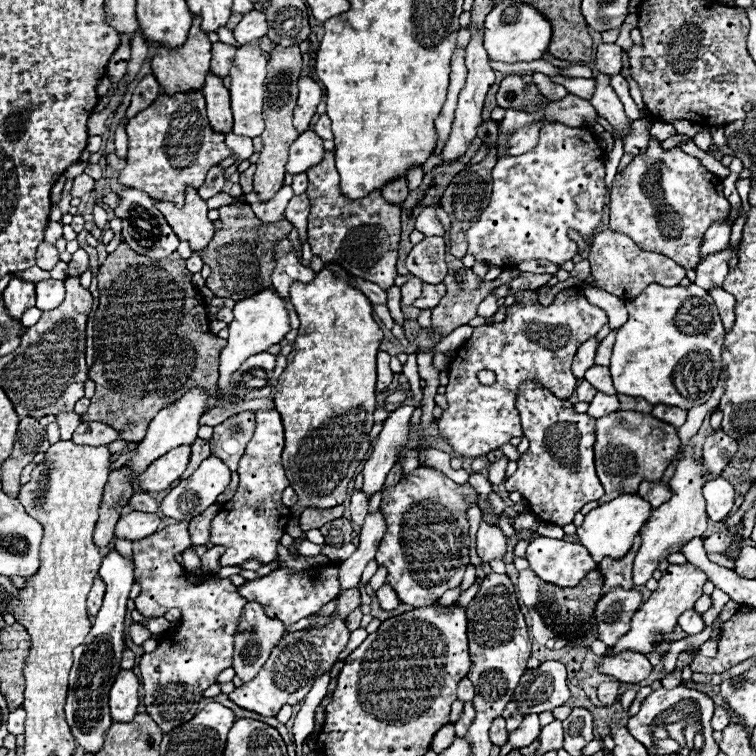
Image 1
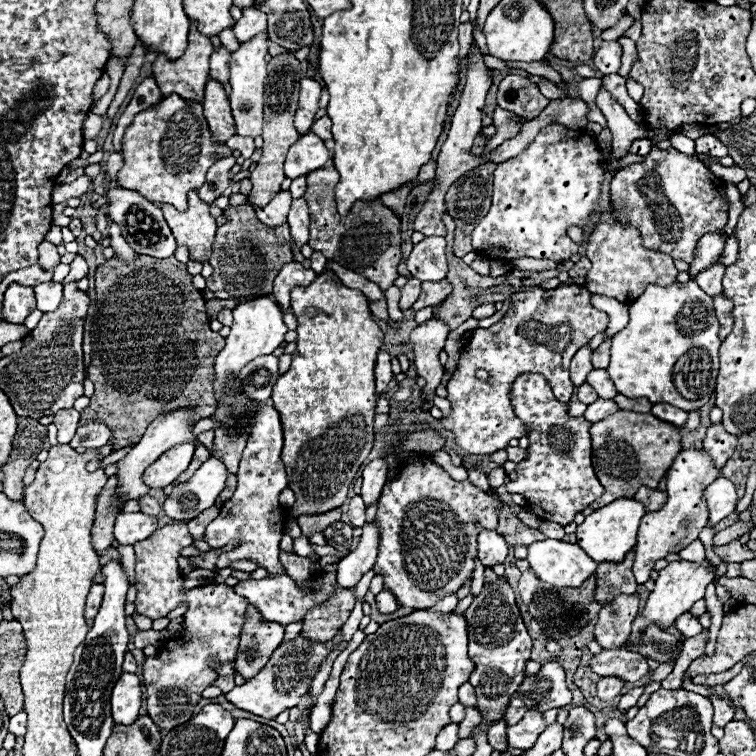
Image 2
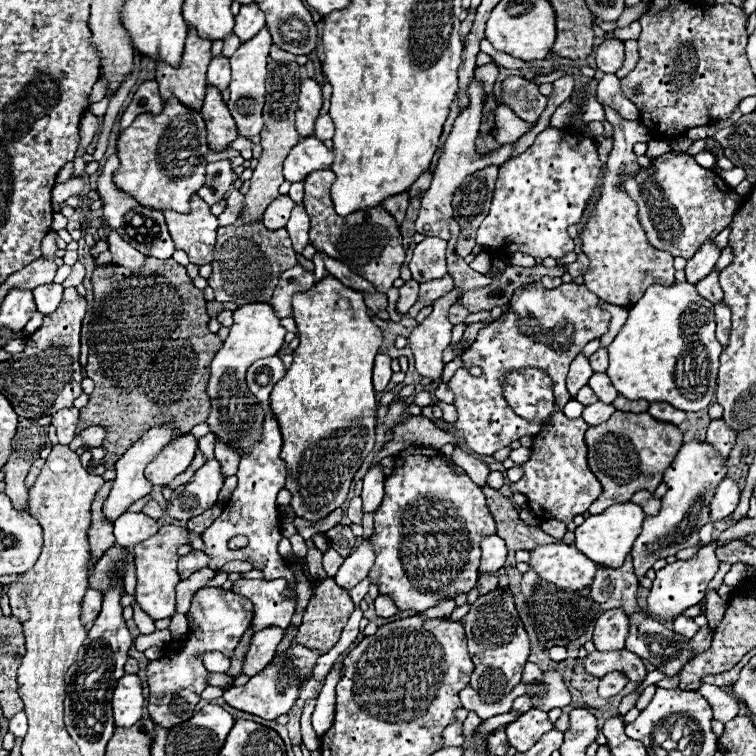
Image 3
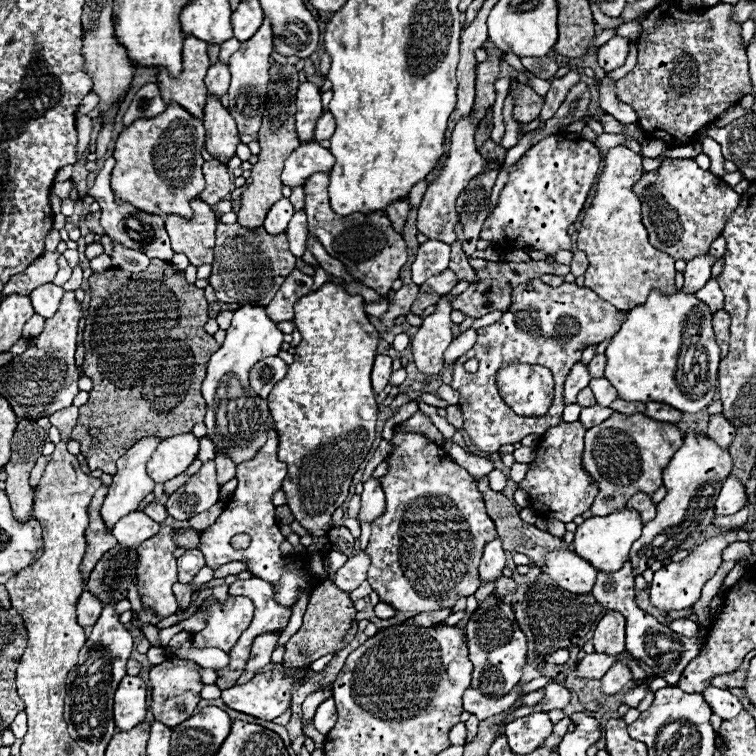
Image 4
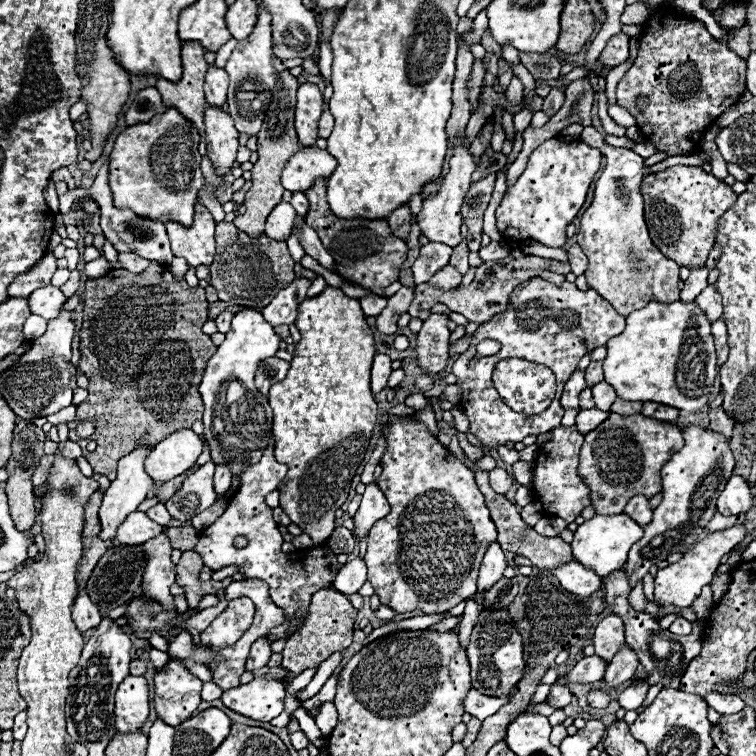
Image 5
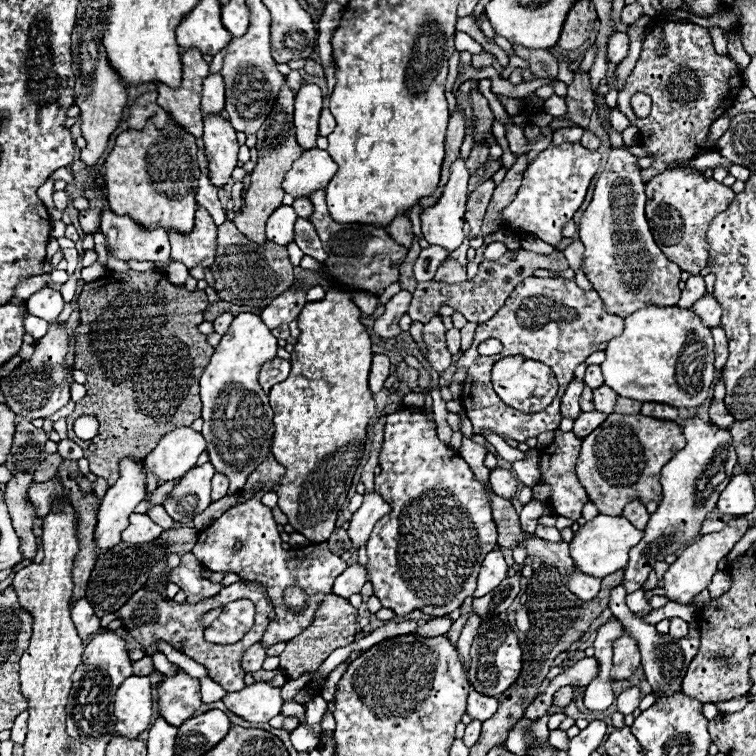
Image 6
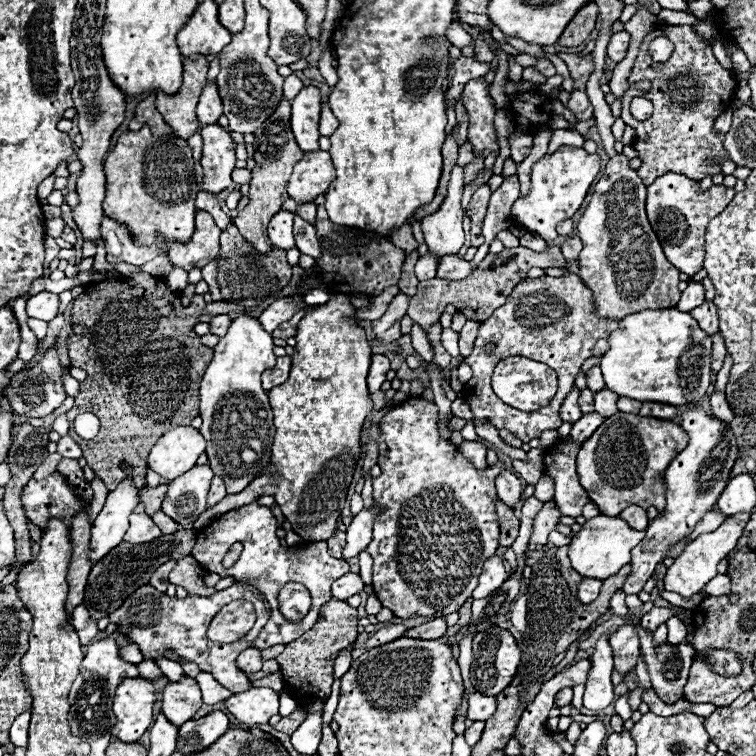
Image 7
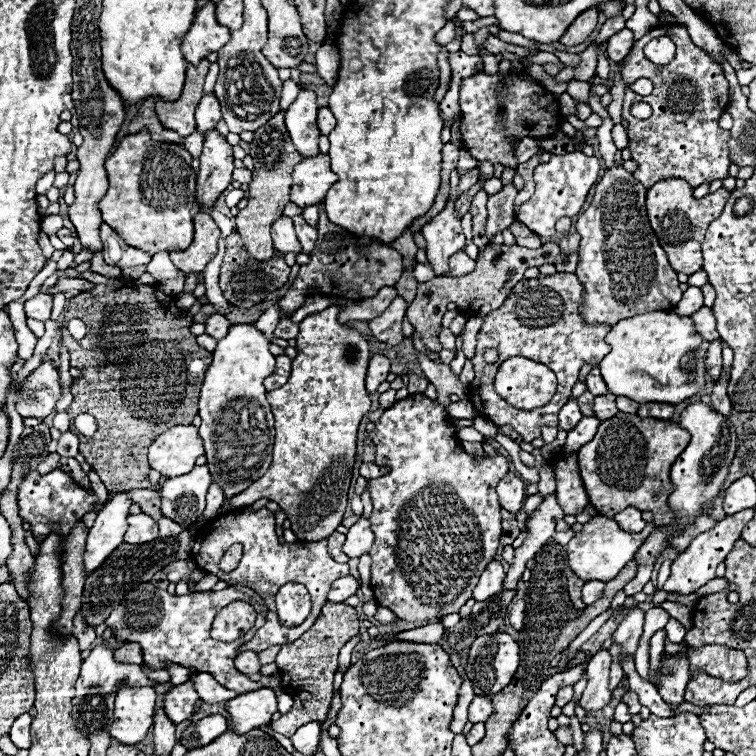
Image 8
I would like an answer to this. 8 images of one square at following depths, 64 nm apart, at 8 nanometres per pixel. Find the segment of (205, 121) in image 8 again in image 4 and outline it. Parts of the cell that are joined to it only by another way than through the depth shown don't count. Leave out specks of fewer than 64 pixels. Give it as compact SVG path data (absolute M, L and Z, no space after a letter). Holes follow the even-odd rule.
M216 62L208 68L208 74L206 74L206 88L208 88L208 94L216 94L218 98L222 98L228 90L228 84L230 84L230 72L228 72L228 66L222 64L222 62Z

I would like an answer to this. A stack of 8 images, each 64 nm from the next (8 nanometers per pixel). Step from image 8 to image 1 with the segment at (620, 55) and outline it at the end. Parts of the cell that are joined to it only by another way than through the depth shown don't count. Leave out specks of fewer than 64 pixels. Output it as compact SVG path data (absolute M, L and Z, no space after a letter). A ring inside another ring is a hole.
M602 44L598 46L598 52L596 52L596 58L594 58L594 64L600 72L604 74L618 74L620 72L620 54L622 54L622 48L616 46L616 44Z

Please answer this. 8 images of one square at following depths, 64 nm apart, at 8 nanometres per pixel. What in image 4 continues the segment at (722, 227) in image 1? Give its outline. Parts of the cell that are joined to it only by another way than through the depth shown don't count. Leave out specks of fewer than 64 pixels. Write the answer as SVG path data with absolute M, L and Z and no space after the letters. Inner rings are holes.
M702 254L702 256L692 258L684 270L684 278L686 278L684 290L688 290L690 294L700 290L700 286L704 286L704 282L708 282L710 268L714 262L716 262L716 258L712 254Z

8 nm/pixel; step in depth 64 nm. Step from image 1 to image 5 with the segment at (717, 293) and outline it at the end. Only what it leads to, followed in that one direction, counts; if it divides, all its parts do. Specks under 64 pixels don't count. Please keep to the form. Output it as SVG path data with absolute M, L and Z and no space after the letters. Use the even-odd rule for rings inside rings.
M718 318L716 322L712 322L712 336L714 336L714 342L716 342L718 366L720 366L720 364L724 364L726 358L728 358L728 344L726 344L728 330L726 330L726 324L724 324L724 318Z

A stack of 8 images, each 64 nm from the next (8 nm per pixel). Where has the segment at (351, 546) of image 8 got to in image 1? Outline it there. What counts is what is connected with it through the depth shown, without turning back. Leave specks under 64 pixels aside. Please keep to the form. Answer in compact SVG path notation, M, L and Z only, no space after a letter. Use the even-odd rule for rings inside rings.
M400 406L382 424L382 432L376 438L376 446L372 456L364 464L364 486L362 490L372 496L384 486L386 474L392 470L392 466L398 462L400 452L410 442L410 416L414 412L414 406Z

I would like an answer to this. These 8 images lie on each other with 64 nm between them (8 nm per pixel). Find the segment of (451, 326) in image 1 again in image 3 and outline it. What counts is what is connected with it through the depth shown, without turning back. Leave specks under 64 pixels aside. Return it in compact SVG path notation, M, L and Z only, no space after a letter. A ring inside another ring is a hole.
M450 220L450 236L452 236L452 238L448 240L448 254L446 254L446 256L448 256L448 274L454 278L454 284L456 284L456 288L460 288L460 296L462 296L462 294L468 292L468 290L488 286L488 284L492 282L492 278L490 278L490 276L484 276L484 274L480 274L480 272L474 272L474 270L464 262L464 258L454 252L458 234L460 234L460 226L458 226L454 220ZM458 298L458 300L450 306L450 310L448 310L448 320L450 320L452 324L462 324L468 314L470 314L470 312L462 306L462 302L460 302L460 298Z

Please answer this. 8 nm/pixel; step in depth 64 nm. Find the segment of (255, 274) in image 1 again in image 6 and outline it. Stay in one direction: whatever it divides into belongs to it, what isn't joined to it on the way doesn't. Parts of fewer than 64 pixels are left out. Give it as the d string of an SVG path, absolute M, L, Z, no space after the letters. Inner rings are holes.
M226 220L222 226L218 226L218 254L216 262L210 266L214 276L214 288L220 296L220 300L238 304L238 306L250 306L250 308L264 308L272 298L280 296L284 290L288 290L294 282L292 264L286 252L286 246L274 244L270 240L264 242L264 246L248 240L242 232L236 230L236 226Z

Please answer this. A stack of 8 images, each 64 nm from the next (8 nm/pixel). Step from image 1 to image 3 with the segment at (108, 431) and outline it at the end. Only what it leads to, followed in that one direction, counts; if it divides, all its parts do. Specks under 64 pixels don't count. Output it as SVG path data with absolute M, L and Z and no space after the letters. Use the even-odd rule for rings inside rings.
M88 426L86 430L82 430L72 442L72 450L78 450L80 446L88 446L88 448L98 448L106 438L106 428L104 426Z

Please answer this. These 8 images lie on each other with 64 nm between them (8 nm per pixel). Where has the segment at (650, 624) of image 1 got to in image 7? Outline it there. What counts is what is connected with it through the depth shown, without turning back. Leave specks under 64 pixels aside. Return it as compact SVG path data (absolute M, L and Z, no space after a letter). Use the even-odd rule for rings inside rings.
M750 514L728 516L718 530L714 530L714 532L710 532L710 534L702 534L702 536L698 536L696 540L692 540L692 542L684 548L684 552L674 560L674 564L668 568L668 572L666 572L666 576L664 576L664 588L670 590L670 592L680 594L682 598L690 598L690 596L702 592L704 586L716 576L716 566L718 566L718 562L720 562L722 558L726 558L726 556L734 550L738 538L744 534L744 526L746 526L748 520L750 520Z

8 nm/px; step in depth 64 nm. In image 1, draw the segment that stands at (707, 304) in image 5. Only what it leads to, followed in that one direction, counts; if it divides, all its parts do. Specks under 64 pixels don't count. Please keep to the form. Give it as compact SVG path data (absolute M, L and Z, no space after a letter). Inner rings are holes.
M724 248L716 254L708 254L704 262L696 266L696 280L694 284L702 286L704 290L710 290L712 286L722 286L726 274L728 274L728 260L738 254L738 248Z

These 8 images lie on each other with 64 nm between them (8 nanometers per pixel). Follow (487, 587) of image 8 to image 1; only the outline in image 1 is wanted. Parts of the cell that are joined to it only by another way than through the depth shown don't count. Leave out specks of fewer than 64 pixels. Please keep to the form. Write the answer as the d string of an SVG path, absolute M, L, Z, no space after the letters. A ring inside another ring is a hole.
M482 520L480 526L478 526L478 532L476 532L478 556L484 562L494 560L494 558L504 558L504 554L506 554L506 540L508 538L500 532L500 528L490 526L490 524L486 524Z

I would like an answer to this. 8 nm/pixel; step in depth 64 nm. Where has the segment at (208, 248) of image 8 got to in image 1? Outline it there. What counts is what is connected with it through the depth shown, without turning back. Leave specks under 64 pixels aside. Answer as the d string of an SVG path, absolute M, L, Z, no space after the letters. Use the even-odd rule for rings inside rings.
M186 188L186 202L178 208L174 202L156 200L156 208L164 214L166 222L178 234L180 240L188 240L190 248L200 252L214 236L214 224L208 220L206 200L198 196L196 188Z

